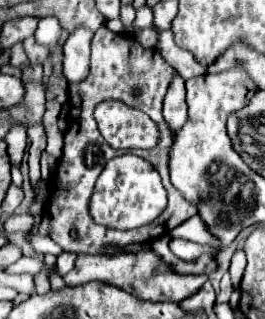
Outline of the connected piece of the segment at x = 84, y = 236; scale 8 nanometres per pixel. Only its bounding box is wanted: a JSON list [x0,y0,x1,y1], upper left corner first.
[46,26,196,254]

